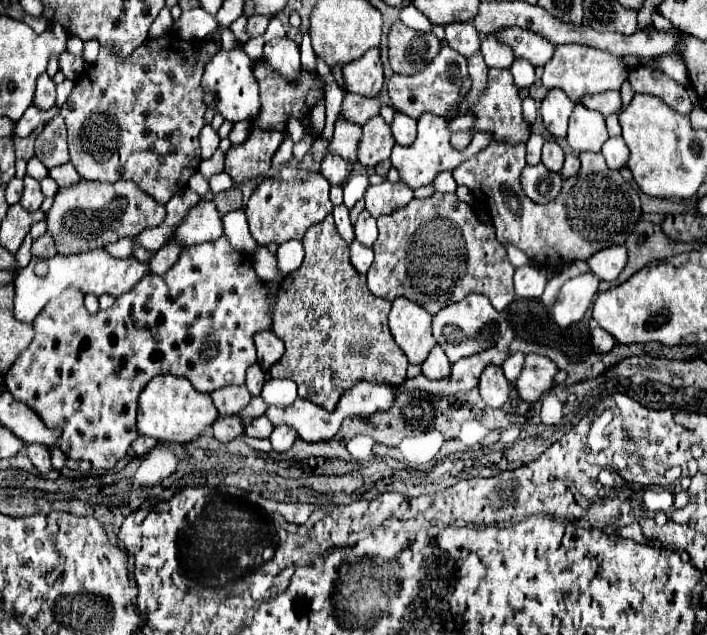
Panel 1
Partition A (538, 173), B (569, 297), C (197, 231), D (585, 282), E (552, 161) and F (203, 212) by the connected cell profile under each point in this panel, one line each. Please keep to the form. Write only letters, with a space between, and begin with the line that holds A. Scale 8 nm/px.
A
B D
C F
E

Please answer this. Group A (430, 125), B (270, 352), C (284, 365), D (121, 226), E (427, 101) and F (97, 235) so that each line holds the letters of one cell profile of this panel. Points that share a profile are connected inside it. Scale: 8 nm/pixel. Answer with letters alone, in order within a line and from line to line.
A
B
C
D F
E

